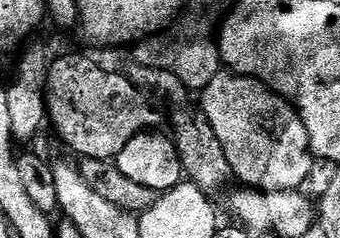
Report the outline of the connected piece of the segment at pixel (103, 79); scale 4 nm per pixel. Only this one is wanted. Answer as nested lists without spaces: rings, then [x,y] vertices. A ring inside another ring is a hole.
[[[65,53],[49,66],[49,83],[45,88],[45,108],[47,121],[62,141],[78,153],[78,158],[103,159],[113,161],[135,139],[135,135],[146,132],[150,127],[157,127],[161,121],[161,113],[153,106],[154,98],[140,85],[130,81],[124,72],[112,73],[104,69],[97,61],[84,57],[81,53]]]

